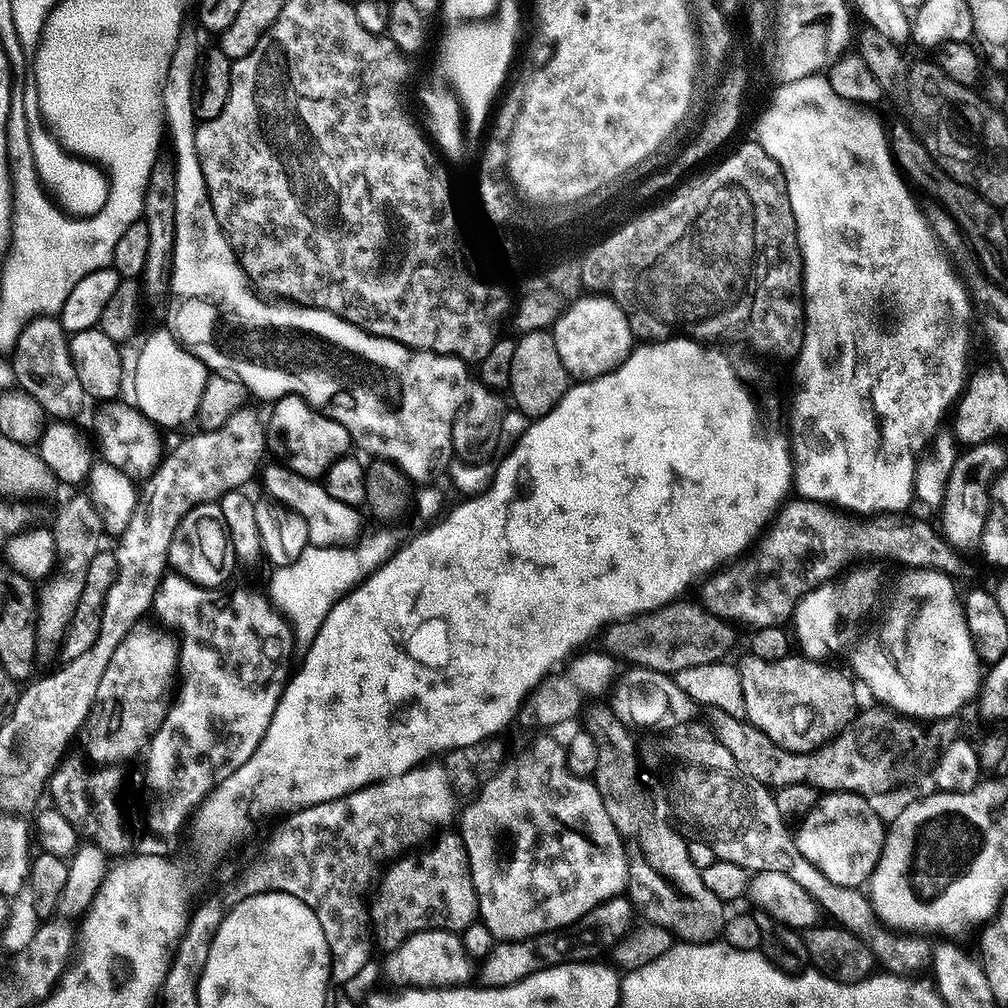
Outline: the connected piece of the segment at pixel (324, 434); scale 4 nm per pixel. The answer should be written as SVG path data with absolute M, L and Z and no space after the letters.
M284 396L271 405L272 417L266 420L266 444L270 450L277 455L279 461L286 461L286 464L300 475L320 478L324 471L334 461L343 456L349 455L354 441L352 435L342 426L342 422L336 422L330 416L324 416L317 408L312 408L301 396Z

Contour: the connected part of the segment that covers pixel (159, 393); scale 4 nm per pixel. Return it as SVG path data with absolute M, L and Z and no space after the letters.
M160 326L145 338L144 345L141 346L140 353L136 356L136 369L133 372L131 369L130 372L130 388L132 384L132 392L136 395L135 407L140 409L140 413L151 424L155 424L161 430L176 428L179 424L186 423L187 420L195 421L196 411L202 402L202 390L206 390L209 375L205 364L198 358L194 358L194 354L187 352L167 327Z

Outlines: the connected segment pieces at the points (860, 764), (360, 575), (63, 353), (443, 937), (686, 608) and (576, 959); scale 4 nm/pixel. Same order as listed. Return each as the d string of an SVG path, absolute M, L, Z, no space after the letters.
M872 706L876 708L861 709L850 720L846 727L838 731L831 740L821 744L814 751L792 752L778 746L772 738L767 738L757 727L741 717L726 714L713 708L709 711L710 724L714 728L713 735L720 744L726 746L731 757L747 777L777 789L786 785L806 784L814 786L818 792L854 792L860 796L875 798L896 787L900 780L908 777L913 770L922 766L922 760L930 750L926 740L925 728L912 717L903 716L891 708Z
M376 528L369 536L361 535L355 542L349 543L347 546L339 546L327 548L326 546L316 546L309 543L308 547L302 550L302 554L294 559L290 565L282 565L277 567L272 573L272 581L269 582L268 589L270 599L279 608L284 616L288 618L289 623L292 625L292 632L296 635L297 645L307 646L311 644L312 640L318 634L318 630L322 630L322 622L326 622L326 614L330 614L332 607L340 601L340 599L352 591L360 581L369 576L372 571L398 547L398 539L388 528Z
M37 314L24 325L10 353L12 379L19 391L41 405L49 417L71 421L86 403L82 382L74 370L68 342L70 336L52 314Z
M426 929L425 932L415 933L402 945L389 951L386 958L384 972L396 986L459 988L471 985L474 980L474 961L466 952L459 931Z
M688 598L672 601L653 612L632 616L609 624L603 633L603 647L609 653L637 668L649 668L667 674L690 670L690 666L719 664L736 644L736 632L731 623L716 616L703 603L691 604Z
M621 894L594 906L590 914L586 914L578 922L560 928L556 932L543 932L525 940L502 940L492 948L490 954L479 965L478 980L486 988L505 988L511 984L522 982L522 978L530 978L530 974L538 974L547 968L559 964L579 964L592 962L603 954L611 953L617 942L627 936L634 927L638 912L631 899Z

